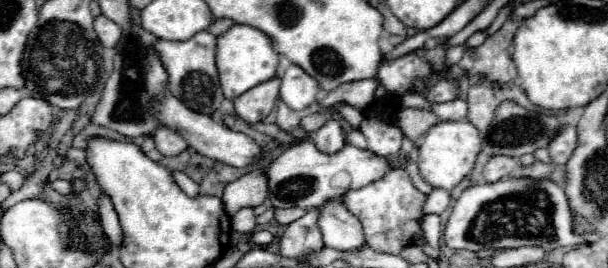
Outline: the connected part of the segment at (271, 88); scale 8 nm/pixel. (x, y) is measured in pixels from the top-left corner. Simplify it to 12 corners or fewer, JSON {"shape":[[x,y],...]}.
{"shape":[[281,75],[233,101],[247,123],[263,121],[279,97]]}

